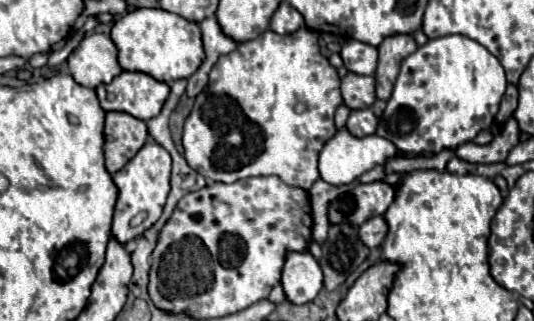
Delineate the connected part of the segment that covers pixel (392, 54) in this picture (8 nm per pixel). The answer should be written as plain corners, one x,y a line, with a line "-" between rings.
393,35
387,37
379,47
379,65
375,71
377,79
377,99
389,99
393,83
399,75
401,61
417,49
417,43
411,35

